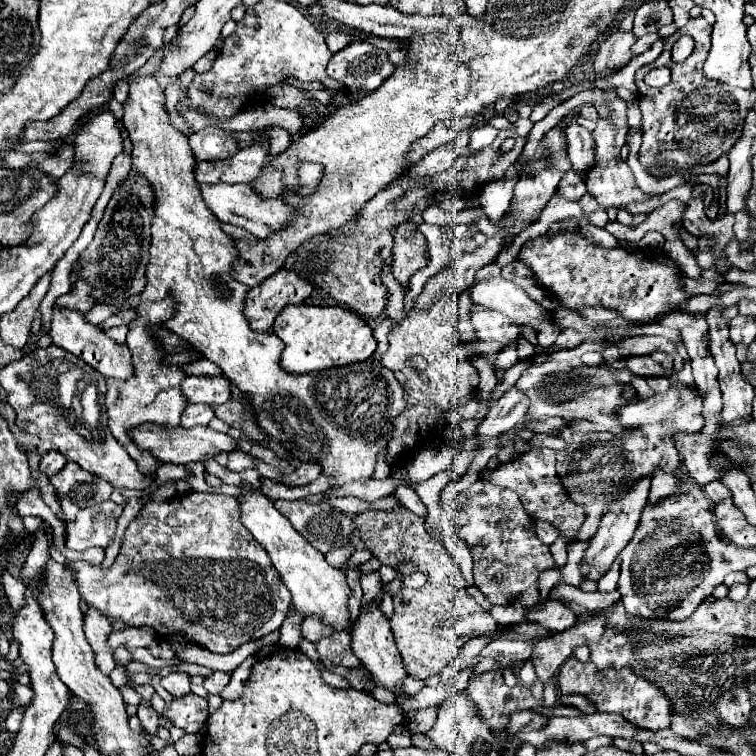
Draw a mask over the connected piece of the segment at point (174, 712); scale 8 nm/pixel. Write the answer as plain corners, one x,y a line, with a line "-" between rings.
193,693
185,697
173,699
173,703
163,711
163,715
185,733
201,733
201,727
205,725
209,711
207,711
207,699
197,697

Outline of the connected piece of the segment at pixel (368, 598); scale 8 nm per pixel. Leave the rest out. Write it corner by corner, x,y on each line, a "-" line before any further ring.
374,571
367,575
361,575
360,584
364,592
361,604
363,605
372,602
379,594
381,588
378,571

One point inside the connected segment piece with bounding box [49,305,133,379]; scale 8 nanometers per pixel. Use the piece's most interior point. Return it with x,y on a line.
69,330

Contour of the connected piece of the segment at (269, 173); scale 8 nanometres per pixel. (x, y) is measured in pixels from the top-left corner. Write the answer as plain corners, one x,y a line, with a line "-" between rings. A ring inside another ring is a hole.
265,165
261,171
261,177
253,183
255,191
259,191
259,195
263,195
265,199
273,199
273,197
281,197
281,185
283,185
283,175
279,175
279,171
275,171
273,167

